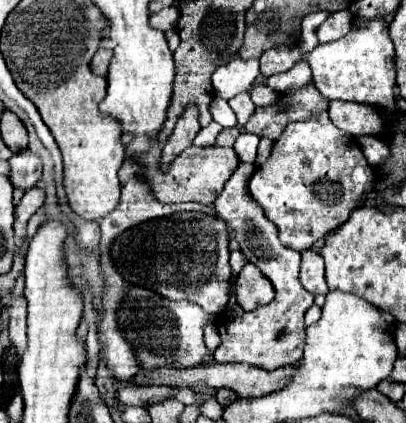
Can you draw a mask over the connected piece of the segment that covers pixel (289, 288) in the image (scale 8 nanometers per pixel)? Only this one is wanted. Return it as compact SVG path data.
M249 163L247 175L233 175L227 183L221 195L215 199L213 207L215 213L229 223L229 227L235 231L235 239L239 243L239 249L233 249L230 254L230 266L232 279L245 265L245 259L251 261L261 269L261 273L273 283L275 299L269 305L263 305L255 311L243 311L241 307L235 307L231 311L223 311L217 317L217 329L221 333L221 345L215 349L213 357L217 363L247 363L265 371L275 371L283 365L295 365L303 357L303 337L305 337L305 323L303 315L313 305L313 295L305 291L305 287L299 281L299 265L301 255L277 239L277 229L267 217L263 215L261 207L251 199L247 193L247 179L255 171L255 165Z

